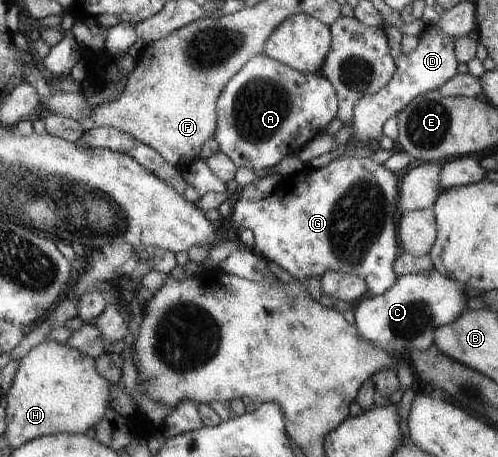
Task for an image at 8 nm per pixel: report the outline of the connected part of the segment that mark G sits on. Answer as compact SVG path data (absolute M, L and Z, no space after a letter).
M345 156L341 159L332 159L332 161L325 167L321 168L311 168L305 166L302 170L293 173L289 176L283 176L279 181L278 185L273 189L273 191L257 201L246 200L245 198L232 198L230 214L231 221L237 229L249 229L254 235L254 242L251 248L266 257L268 261L276 263L281 267L281 269L287 271L293 279L298 282L300 280L307 281L308 278L320 277L322 273L325 273L328 269L336 270L346 270L347 273L354 275L355 277L360 277L365 281L366 289L371 293L371 295L379 295L383 293L386 289L389 289L390 285L396 280L395 273L393 273L393 262L397 259L397 249L398 238L397 238L397 175L385 167L381 167L381 164L373 161L369 157L354 157Z

